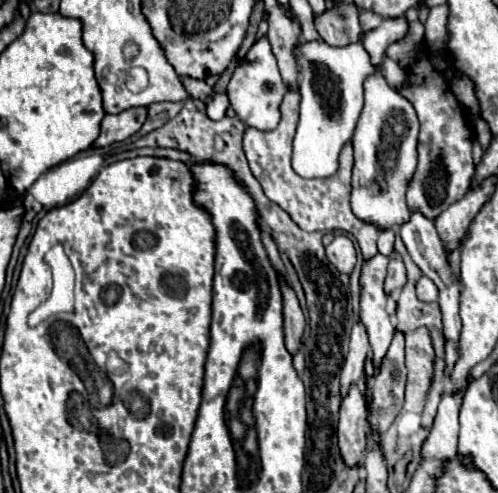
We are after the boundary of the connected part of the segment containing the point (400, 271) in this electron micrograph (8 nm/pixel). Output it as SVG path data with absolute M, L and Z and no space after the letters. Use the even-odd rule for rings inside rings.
M394 256L390 258L390 264L388 264L388 276L386 276L386 284L384 284L384 290L386 294L398 290L398 288L404 288L406 284L406 268L404 268L404 262L402 258Z

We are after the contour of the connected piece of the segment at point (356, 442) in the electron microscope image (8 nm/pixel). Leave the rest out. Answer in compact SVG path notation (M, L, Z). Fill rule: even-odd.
M356 386L350 388L348 396L342 400L340 406L340 422L338 422L338 446L344 464L350 468L360 464L362 452L366 448L366 430L368 430L368 418L366 418L366 400L358 392Z

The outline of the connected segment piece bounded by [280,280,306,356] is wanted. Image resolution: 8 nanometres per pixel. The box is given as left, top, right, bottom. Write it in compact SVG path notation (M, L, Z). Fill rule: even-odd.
M282 280L282 296L284 296L284 332L286 332L286 348L294 356L300 350L300 340L304 334L304 314L300 310L298 298L290 286L286 286Z

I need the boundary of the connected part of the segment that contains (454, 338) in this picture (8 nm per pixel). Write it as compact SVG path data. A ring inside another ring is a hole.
M412 212L410 220L406 224L400 226L400 236L408 248L408 254L412 256L412 260L418 264L418 268L424 272L424 276L428 276L440 290L440 298L438 304L442 308L442 316L444 316L444 336L446 336L446 376L452 372L454 362L458 360L460 352L458 352L458 336L460 336L460 316L458 316L458 298L460 298L460 284L456 280L456 276L450 270L450 264L446 260L446 252L444 252L444 244L436 232L436 226L432 220L424 218L418 212Z

